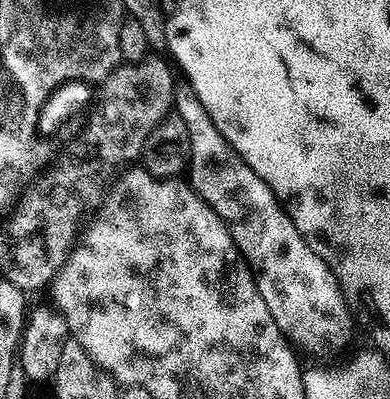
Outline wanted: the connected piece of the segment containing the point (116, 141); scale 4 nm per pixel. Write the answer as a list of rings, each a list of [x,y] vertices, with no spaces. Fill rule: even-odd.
[[[148,54],[136,63],[124,62],[113,69],[99,85],[100,92],[98,88],[90,112],[92,117],[83,125],[87,144],[96,146],[108,160],[118,160],[122,166],[128,164],[124,156],[136,160],[143,153],[146,138],[150,138],[154,126],[166,119],[174,108],[177,81],[172,80],[173,65],[156,56],[159,55]]]

